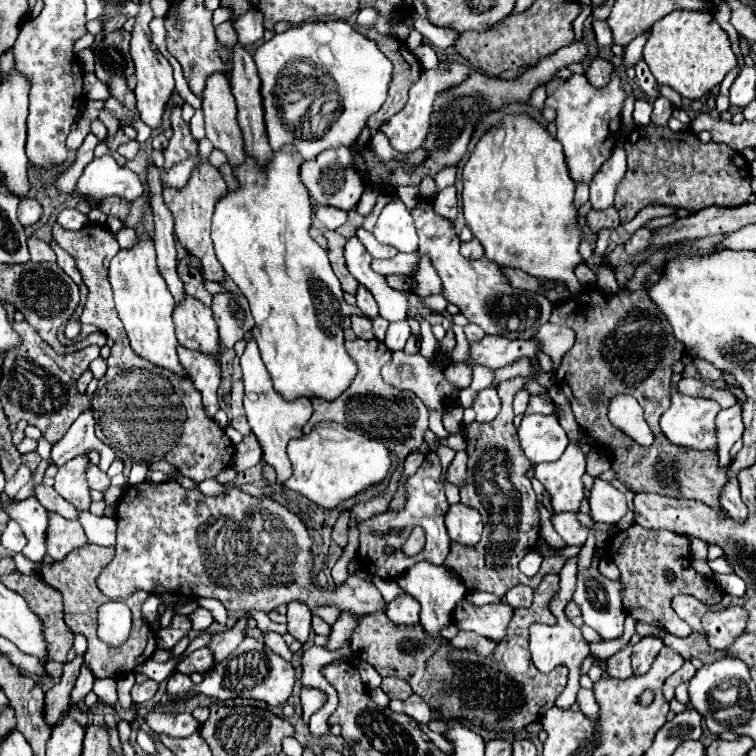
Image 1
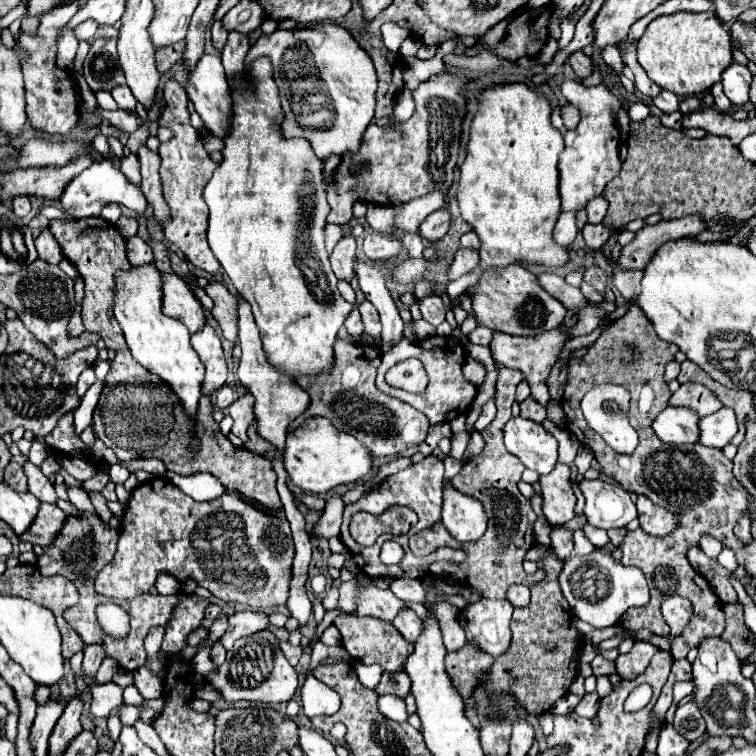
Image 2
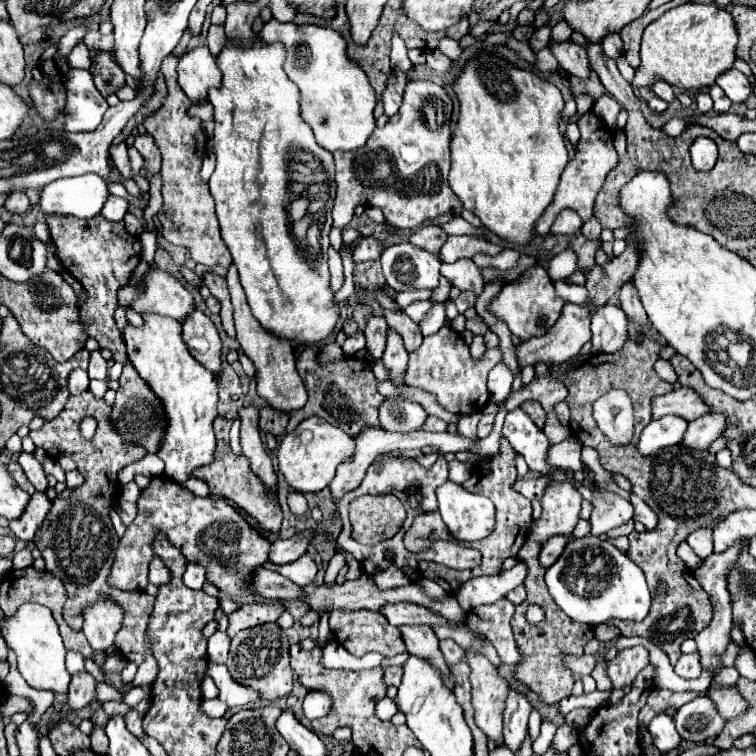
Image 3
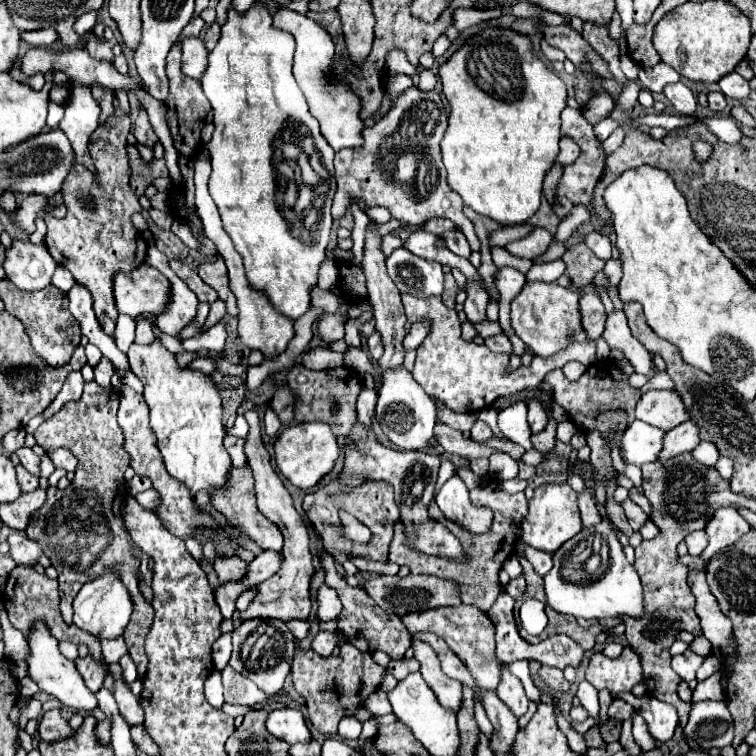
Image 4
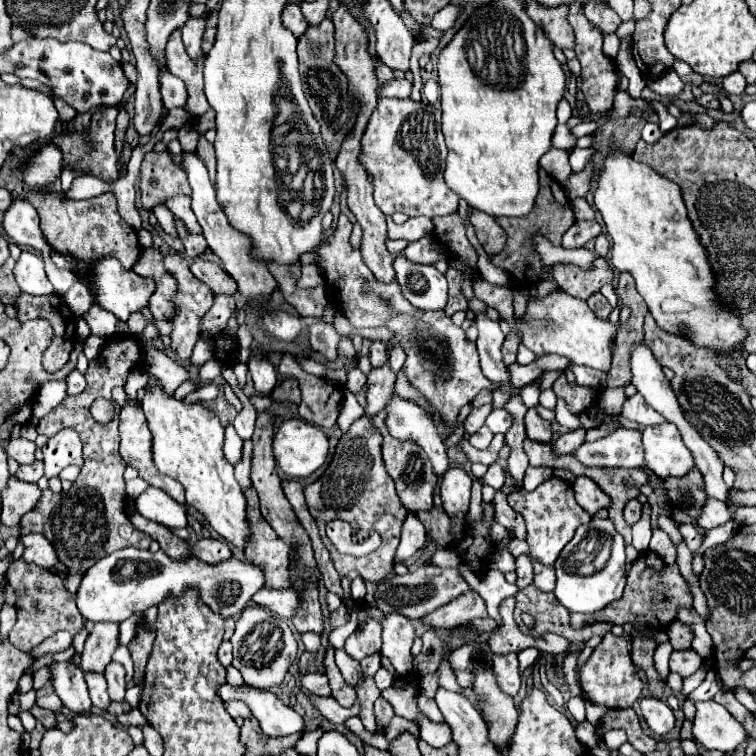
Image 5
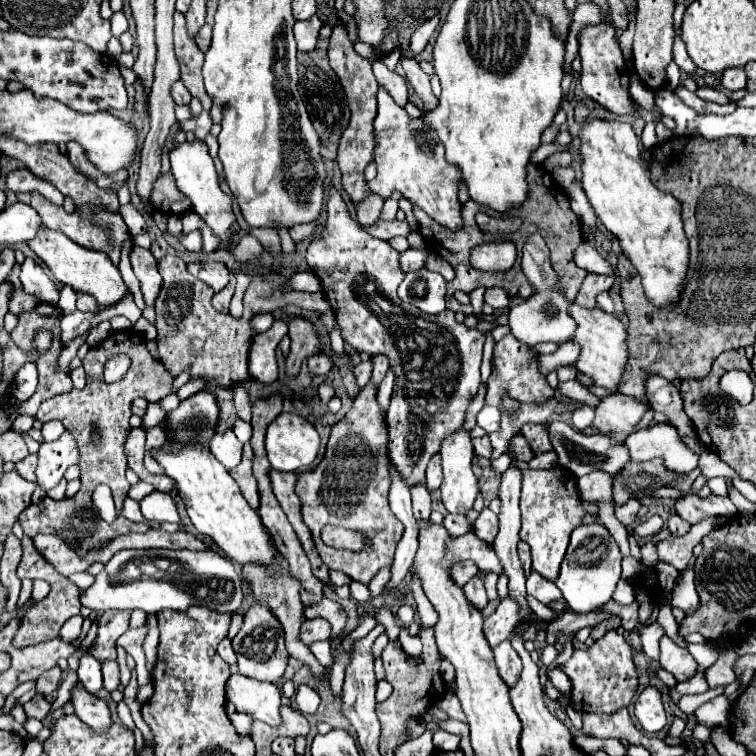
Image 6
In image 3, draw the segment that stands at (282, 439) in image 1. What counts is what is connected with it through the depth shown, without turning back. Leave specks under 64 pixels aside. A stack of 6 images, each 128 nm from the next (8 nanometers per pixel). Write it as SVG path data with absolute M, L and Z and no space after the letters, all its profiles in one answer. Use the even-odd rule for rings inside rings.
M228 268L228 288L230 288L230 294L232 294L232 306L234 306L234 326L236 326L236 340L240 342L244 354L252 360L254 368L256 368L256 392L260 398L264 398L268 402L270 408L278 410L278 412L284 412L284 414L290 414L294 410L300 410L306 400L308 400L308 394L304 390L304 384L296 372L296 356L294 356L294 348L290 344L284 344L284 340L276 340L276 336L268 336L268 332L264 332L258 324L256 324L256 318L252 316L250 308L248 308L248 302L246 302L246 296L244 296L244 290L238 282L238 276L236 276L236 268Z

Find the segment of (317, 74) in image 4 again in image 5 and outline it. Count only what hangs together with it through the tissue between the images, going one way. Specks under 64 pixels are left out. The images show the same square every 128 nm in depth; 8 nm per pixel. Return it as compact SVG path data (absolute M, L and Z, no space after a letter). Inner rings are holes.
M288 4L288 6L282 10L282 24L284 24L296 38L302 38L304 32L308 30L308 22L304 20L298 4Z

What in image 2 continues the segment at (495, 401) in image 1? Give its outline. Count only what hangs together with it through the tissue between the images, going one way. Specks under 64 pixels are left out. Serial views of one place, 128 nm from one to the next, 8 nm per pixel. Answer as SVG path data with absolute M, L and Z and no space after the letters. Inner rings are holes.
M488 400L488 402L482 406L480 418L476 420L474 428L476 428L476 430L484 430L484 428L494 420L494 416L496 416L496 404L494 404L494 400Z

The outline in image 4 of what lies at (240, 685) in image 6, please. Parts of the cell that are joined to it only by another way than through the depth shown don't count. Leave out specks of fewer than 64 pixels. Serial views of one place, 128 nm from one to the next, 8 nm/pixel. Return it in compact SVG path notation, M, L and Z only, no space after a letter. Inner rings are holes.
M214 670L208 680L206 680L206 688L204 688L204 696L208 700L208 704L212 704L214 708L222 706L222 682L220 682L220 672ZM294 708L272 710L266 720L266 728L288 744L308 744L312 740L302 712Z

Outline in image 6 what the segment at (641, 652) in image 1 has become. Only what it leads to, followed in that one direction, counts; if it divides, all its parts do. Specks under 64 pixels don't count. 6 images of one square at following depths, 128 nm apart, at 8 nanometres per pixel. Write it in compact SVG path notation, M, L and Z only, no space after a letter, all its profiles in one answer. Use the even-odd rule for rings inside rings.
M614 630L596 640L588 650L576 650L562 668L572 680L572 704L580 712L612 714L628 706L638 690L638 674L632 660L632 648L626 638Z

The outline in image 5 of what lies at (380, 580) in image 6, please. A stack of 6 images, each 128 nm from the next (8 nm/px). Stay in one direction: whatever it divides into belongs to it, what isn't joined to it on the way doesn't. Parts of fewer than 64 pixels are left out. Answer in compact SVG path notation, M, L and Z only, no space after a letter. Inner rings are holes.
M408 514L408 518L404 520L404 526L402 526L402 542L396 552L396 562L410 558L416 550L420 550L424 546L424 542L426 542L426 530L424 530L422 522L414 514ZM368 618L368 620L366 620L364 624L360 624L360 626L356 628L356 632L346 640L344 650L346 650L352 658L362 660L364 656L370 656L372 652L380 650L380 644L382 644L380 632L382 632L382 626L380 626L376 620Z

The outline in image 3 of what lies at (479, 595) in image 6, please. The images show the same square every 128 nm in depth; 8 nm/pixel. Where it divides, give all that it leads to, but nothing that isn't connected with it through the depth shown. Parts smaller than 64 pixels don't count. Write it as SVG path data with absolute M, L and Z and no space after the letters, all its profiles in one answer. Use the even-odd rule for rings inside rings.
M398 602L398 604L384 604L380 608L380 614L386 616L386 620L392 626L402 626L402 624L442 624L450 626L442 616L432 614L428 608L412 604L412 602ZM466 652L468 664L472 668L470 682L472 682L472 704L474 704L474 720L478 728L496 744L504 744L502 734L502 712L504 702L508 696L508 684L500 678L496 666L490 664L488 658Z

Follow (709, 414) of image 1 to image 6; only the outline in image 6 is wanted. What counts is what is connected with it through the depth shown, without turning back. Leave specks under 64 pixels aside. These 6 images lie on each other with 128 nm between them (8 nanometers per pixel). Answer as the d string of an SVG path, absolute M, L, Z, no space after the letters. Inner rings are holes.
M564 422L548 424L548 434L550 434L554 450L558 452L560 466L574 472L576 476L584 476L594 470L616 474L620 468L624 468L630 462L630 450L626 448L626 444L612 440L610 436L602 436L602 434L584 436L578 430L574 430L570 424L564 424Z

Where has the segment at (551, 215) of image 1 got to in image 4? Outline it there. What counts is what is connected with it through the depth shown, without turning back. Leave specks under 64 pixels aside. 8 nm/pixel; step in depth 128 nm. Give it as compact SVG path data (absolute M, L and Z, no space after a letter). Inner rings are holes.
M488 28L482 34L472 36L446 64L440 66L440 78L444 86L442 94L452 108L448 132L442 140L448 186L478 214L488 216L502 226L524 224L540 208L542 180L560 152L560 112L566 108L564 82L538 60L528 36L502 28Z

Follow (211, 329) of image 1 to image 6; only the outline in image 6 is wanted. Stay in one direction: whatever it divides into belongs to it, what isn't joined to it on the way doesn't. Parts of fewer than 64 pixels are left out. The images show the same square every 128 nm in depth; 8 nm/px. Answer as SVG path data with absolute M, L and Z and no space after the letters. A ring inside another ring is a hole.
M40 228L36 238L30 240L28 246L52 270L58 282L72 286L76 292L94 296L100 306L114 306L116 302L120 302L124 296L130 294L130 288L122 280L118 266L114 266L114 262L104 252L80 248L78 244L72 244L72 240L68 240L64 234L52 232L50 228Z

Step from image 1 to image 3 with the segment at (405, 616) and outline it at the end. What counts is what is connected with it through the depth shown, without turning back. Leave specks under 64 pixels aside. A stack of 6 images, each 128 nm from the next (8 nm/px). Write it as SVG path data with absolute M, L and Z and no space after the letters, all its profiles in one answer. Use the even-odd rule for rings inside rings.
M398 626L400 634L402 634L402 640L408 648L410 654L416 654L416 656L424 656L426 660L432 660L432 664L436 664L436 668L440 668L442 672L442 680L448 682L448 686L452 688L454 682L452 682L452 676L448 672L448 666L446 666L446 660L438 648L438 638L436 634L432 632L430 626Z

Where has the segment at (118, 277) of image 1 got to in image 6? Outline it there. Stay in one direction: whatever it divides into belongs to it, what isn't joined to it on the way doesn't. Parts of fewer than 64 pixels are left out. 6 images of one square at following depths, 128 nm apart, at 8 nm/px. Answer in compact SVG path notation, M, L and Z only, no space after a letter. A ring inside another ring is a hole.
M184 444L182 448L164 446L156 454L156 462L164 468L164 474L176 482L188 516L200 534L212 538L234 562L256 562L266 566L274 564L276 550L270 544L270 536L264 532L262 520L248 506L238 484L214 458L208 444Z

